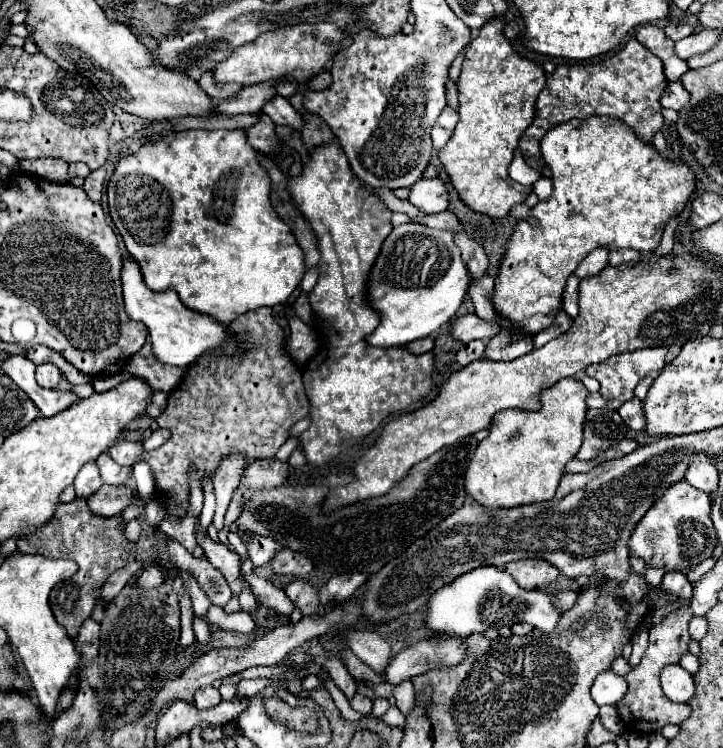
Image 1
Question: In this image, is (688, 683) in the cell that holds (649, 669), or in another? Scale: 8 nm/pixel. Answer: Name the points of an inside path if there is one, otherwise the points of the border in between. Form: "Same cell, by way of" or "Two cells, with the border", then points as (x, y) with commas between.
Two cells, with the border (679, 664), (670, 664), (661, 669), (659, 677), (660, 686), (664, 694), (672, 702), (687, 703)

